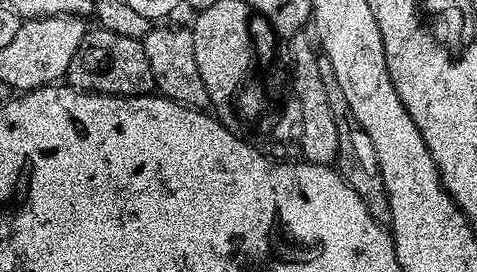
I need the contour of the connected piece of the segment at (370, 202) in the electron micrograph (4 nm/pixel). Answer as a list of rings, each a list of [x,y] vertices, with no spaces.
[[[319,53],[320,76],[324,80],[324,88],[328,92],[328,108],[332,108],[332,116],[336,116],[336,132],[340,132],[340,148],[338,149],[338,161],[336,169],[342,179],[350,185],[352,192],[364,200],[368,212],[379,220],[385,219],[390,212],[388,204],[388,192],[384,188],[384,180],[380,172],[380,164],[376,160],[376,148],[366,141],[366,133],[358,129],[354,117],[350,115],[348,100],[344,100],[344,92],[340,88],[340,80],[336,80],[336,72],[332,72],[332,60],[328,56]]]

